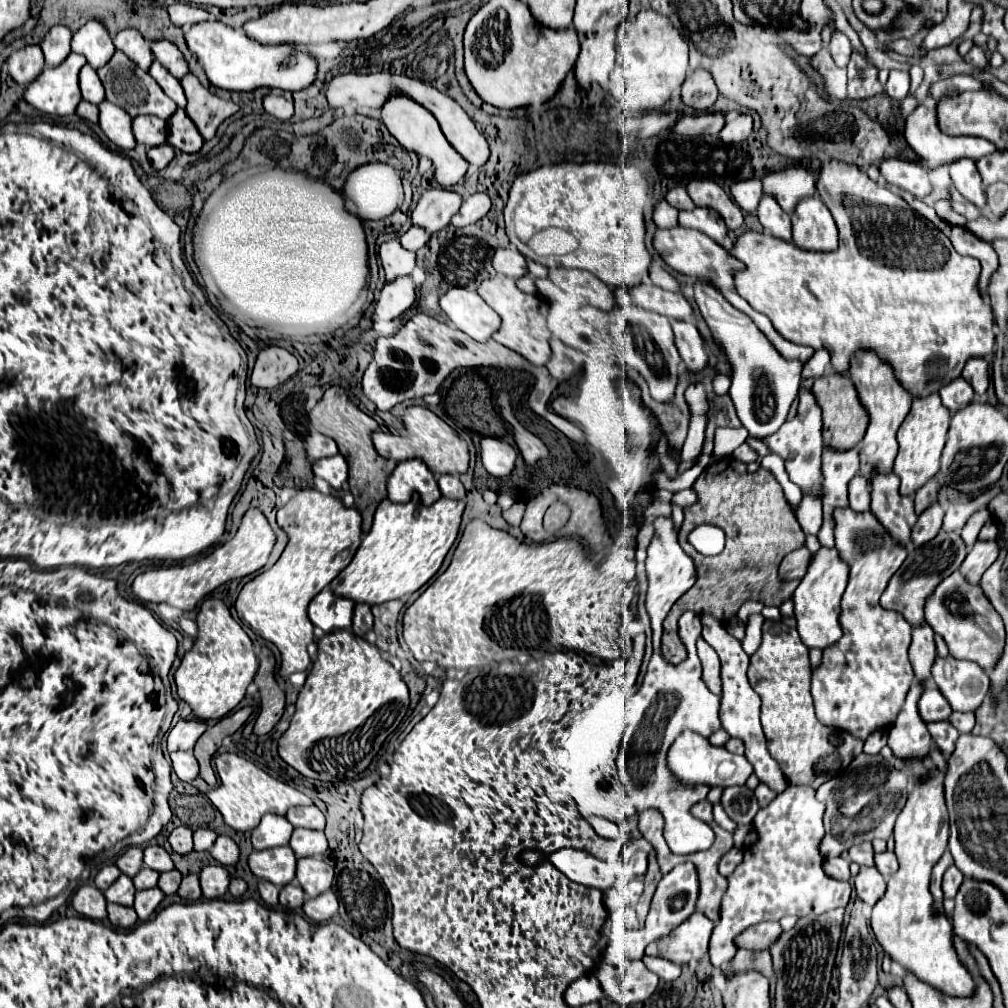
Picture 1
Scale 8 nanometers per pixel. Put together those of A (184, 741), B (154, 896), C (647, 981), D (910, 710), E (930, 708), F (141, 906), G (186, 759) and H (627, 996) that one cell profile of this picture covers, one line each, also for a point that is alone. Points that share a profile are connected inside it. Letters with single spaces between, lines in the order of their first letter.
A
B F
C H
D
E
G

